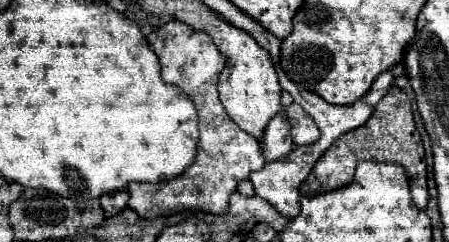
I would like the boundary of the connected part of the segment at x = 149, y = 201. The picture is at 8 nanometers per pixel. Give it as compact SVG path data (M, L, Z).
M169 20L159 30L151 32L147 36L147 42L161 62L161 78L181 88L191 98L199 114L199 146L193 164L177 178L161 184L131 182L127 186L129 208L143 218L157 218L187 208L223 214L227 212L229 196L231 192L235 192L237 182L247 180L253 170L265 166L259 142L247 132L239 130L235 122L231 122L219 100L217 78L223 70L225 56L217 50L217 46L211 42L211 38L207 38L205 32L195 32L181 20Z

